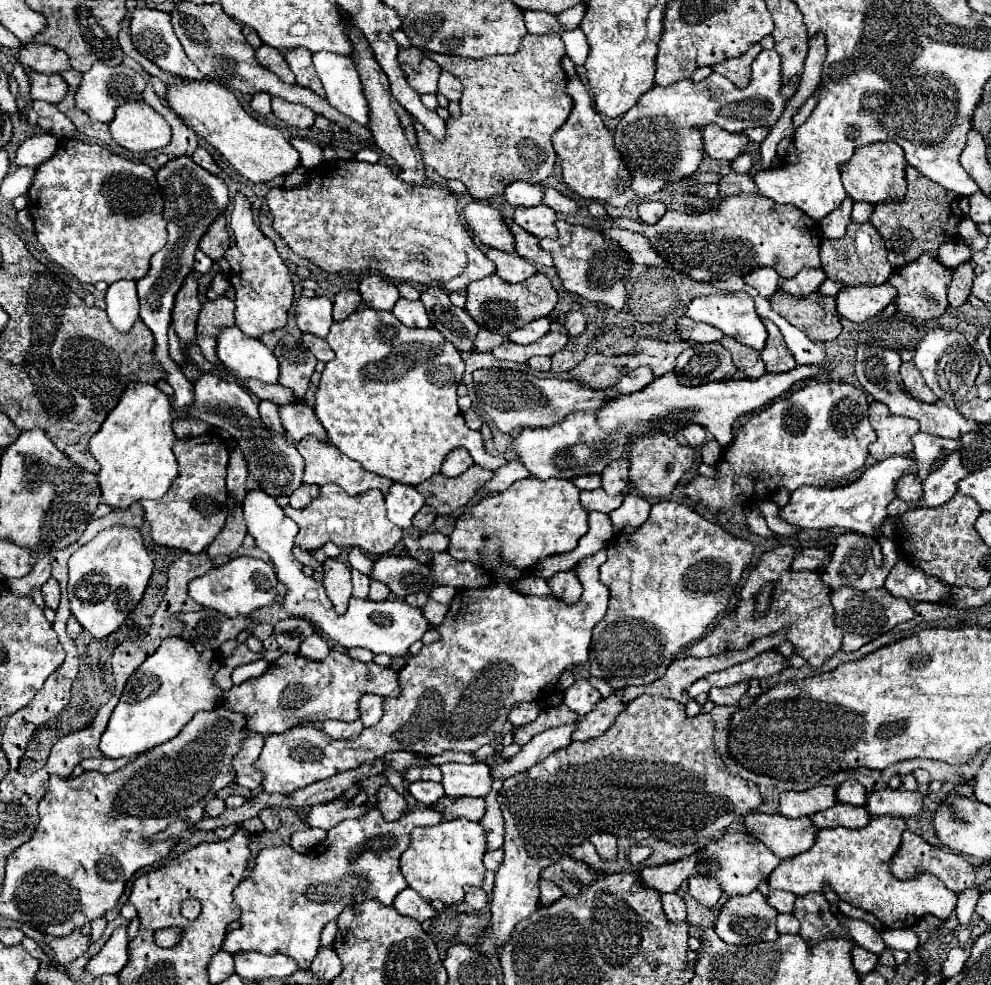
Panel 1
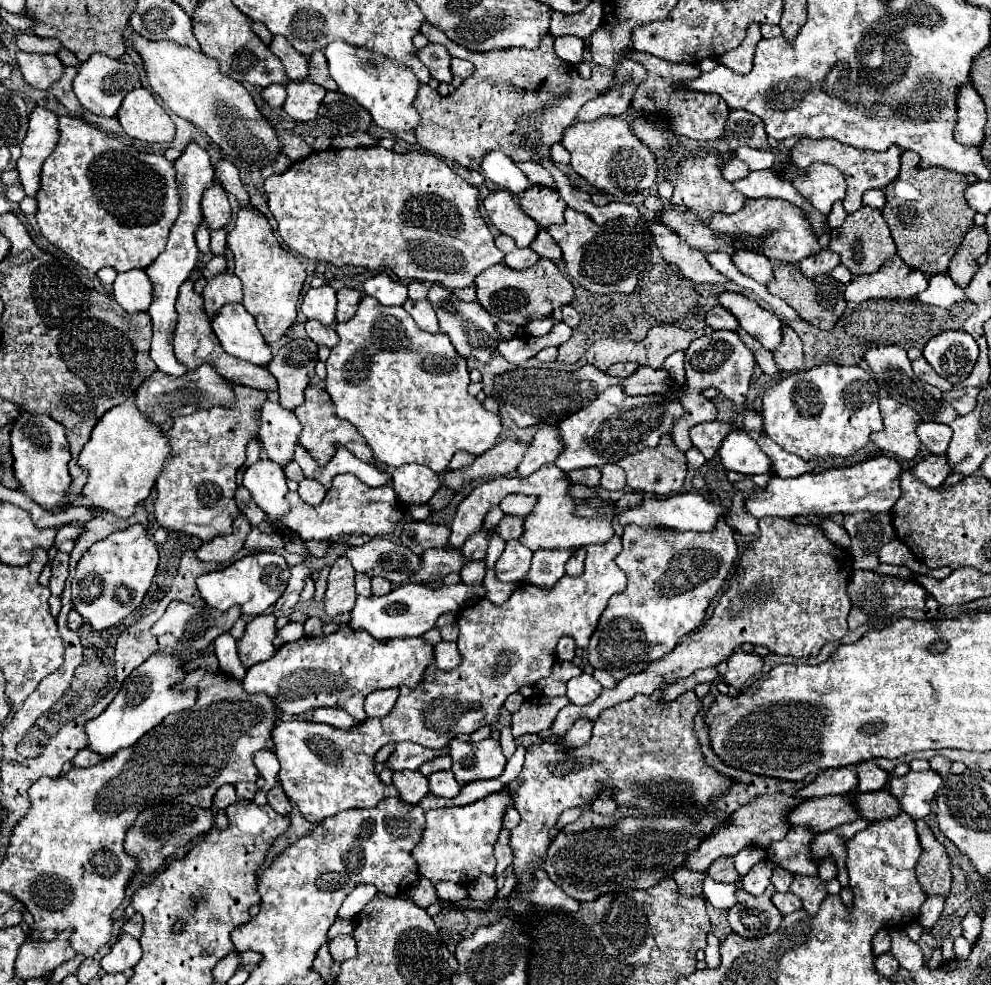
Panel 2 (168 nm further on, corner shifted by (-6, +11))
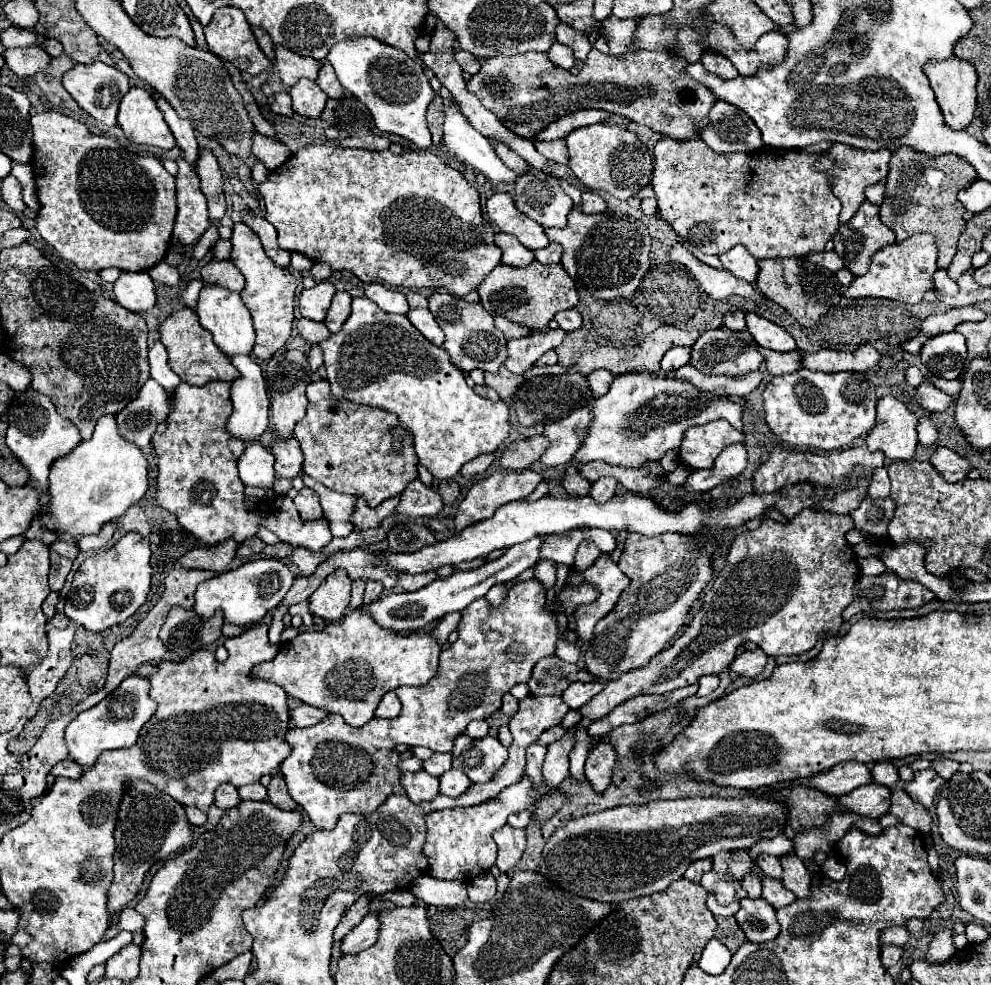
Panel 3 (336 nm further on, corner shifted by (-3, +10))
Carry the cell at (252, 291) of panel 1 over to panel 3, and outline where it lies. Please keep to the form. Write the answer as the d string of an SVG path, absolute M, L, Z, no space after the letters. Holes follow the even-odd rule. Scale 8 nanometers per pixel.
M234 223L232 227L232 257L230 261L238 267L238 271L246 279L246 287L242 289L240 297L244 299L246 307L250 309L250 315L254 319L256 329L256 345L252 349L254 357L270 359L290 337L292 321L294 321L294 295L298 281L288 269L280 269L274 265L274 261L264 253L264 247L256 233L244 225Z

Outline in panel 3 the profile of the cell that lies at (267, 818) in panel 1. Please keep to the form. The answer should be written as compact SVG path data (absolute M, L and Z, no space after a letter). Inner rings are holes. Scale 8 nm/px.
M280 775L272 777L270 785L268 785L268 801L272 801L272 805L276 805L278 809L286 809L286 811L296 811L298 803L288 795L286 783Z

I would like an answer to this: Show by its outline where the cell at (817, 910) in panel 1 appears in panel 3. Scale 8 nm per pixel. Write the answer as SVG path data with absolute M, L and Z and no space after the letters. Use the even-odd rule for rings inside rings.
M786 855L780 859L784 867L782 883L786 889L790 889L798 899L806 899L810 895L810 875L804 867L804 863L796 855Z

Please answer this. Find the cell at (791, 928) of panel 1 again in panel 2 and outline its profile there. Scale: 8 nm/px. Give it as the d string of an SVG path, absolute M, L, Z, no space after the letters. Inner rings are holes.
M775 892L771 900L773 900L773 904L777 906L777 910L781 914L791 914L791 912L795 912L795 910L801 908L801 900L795 894L791 894L791 892L787 892L787 894Z

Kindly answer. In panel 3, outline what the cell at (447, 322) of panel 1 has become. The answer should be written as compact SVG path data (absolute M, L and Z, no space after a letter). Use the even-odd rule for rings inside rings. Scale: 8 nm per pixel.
M432 293L428 297L428 309L432 311L434 319L438 321L440 329L446 335L444 349L450 353L450 361L464 373L472 369L482 369L496 373L498 367L506 359L506 339L504 335L494 327L494 319L480 303L466 303L456 295L450 293Z

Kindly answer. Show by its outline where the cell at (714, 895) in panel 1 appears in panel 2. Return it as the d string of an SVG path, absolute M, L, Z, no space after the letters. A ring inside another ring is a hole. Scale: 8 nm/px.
M723 856L719 860L715 860L707 874L713 878L713 880L719 880L719 882L739 882L739 872L735 870L735 864L733 864L733 856Z

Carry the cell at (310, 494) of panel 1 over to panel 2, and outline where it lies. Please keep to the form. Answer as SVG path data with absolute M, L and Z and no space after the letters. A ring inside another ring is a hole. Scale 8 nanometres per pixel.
M305 478L303 482L299 482L299 496L307 502L307 504L311 504L311 506L317 506L323 498L325 498L325 488L317 482L317 480L309 480L309 478Z

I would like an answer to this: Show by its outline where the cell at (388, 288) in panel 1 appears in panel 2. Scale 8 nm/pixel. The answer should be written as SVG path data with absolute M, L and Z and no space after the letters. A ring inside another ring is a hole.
M377 274L363 286L365 294L377 298L383 306L403 306L407 300L407 286L403 282L391 280L387 274Z

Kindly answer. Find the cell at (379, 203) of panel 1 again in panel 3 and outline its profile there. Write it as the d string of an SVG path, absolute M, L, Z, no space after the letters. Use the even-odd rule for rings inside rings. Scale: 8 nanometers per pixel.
M308 145L294 153L284 165L270 171L268 179L258 185L258 191L264 201L264 217L276 227L280 247L288 251L296 251L306 255L312 261L324 261L332 269L348 269L364 283L388 283L394 287L408 287L408 289L446 289L452 295L466 295L474 291L488 271L492 271L500 263L500 249L494 245L494 229L488 221L484 221L480 211L478 191L464 179L462 173L450 169L438 155L430 151L410 151L404 155L394 155L392 151L364 151L364 149L342 149L338 145Z

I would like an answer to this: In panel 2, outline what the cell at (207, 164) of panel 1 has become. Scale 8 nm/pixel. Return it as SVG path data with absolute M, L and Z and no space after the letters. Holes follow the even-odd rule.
M221 160L217 170L215 170L215 178L223 184L223 188L233 194L237 198L237 204L241 208L253 208L251 206L251 200L249 200L249 194L245 192L241 180L239 180L239 170L229 162L229 160Z

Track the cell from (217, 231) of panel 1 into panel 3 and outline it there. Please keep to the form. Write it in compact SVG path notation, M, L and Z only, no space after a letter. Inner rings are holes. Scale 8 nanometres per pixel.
M204 149L200 151L200 159L196 163L196 173L200 177L200 189L206 195L208 201L208 213L212 221L218 221L226 213L226 199L224 199L224 189L222 189L222 169L212 155L212 151Z

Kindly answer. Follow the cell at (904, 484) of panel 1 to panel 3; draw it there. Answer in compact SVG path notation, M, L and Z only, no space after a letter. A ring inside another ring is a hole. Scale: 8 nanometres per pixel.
M938 447L934 451L934 455L930 457L930 463L934 465L934 469L948 481L948 483L956 483L966 479L970 465L966 459L962 459L960 455L956 455L954 451L946 449L946 447Z

